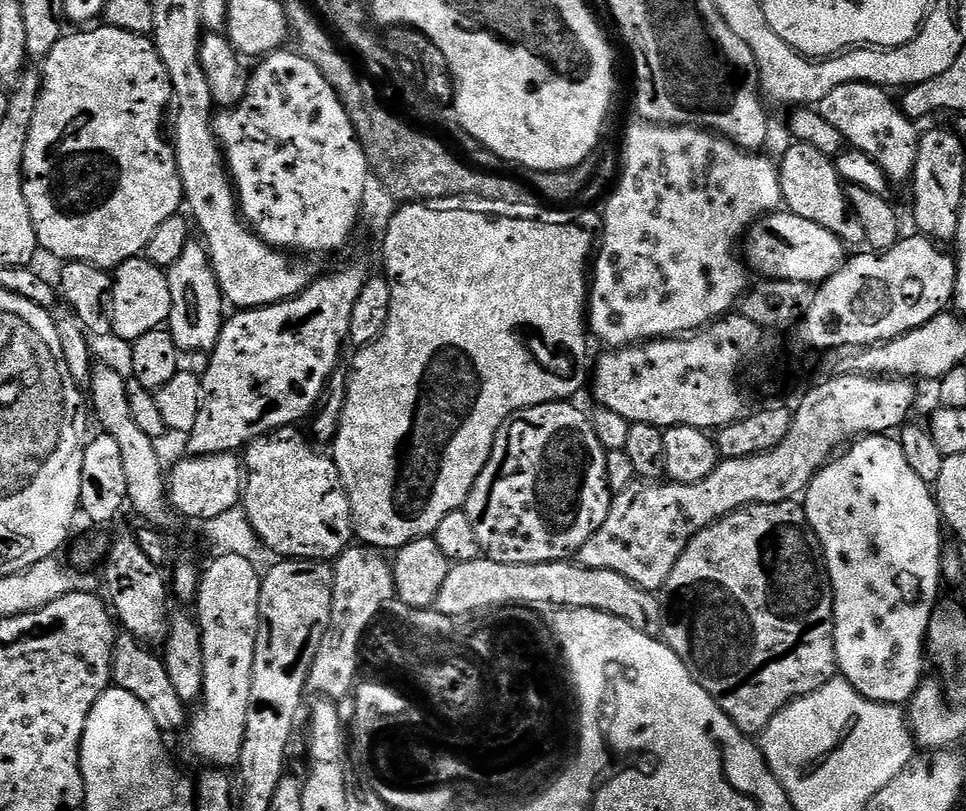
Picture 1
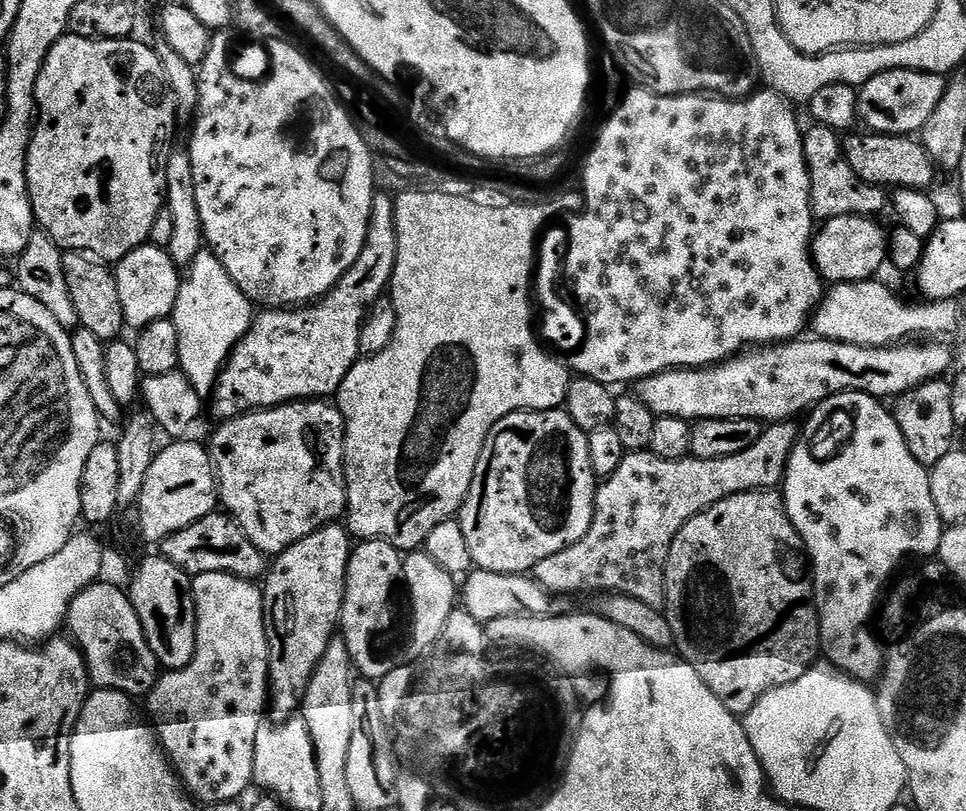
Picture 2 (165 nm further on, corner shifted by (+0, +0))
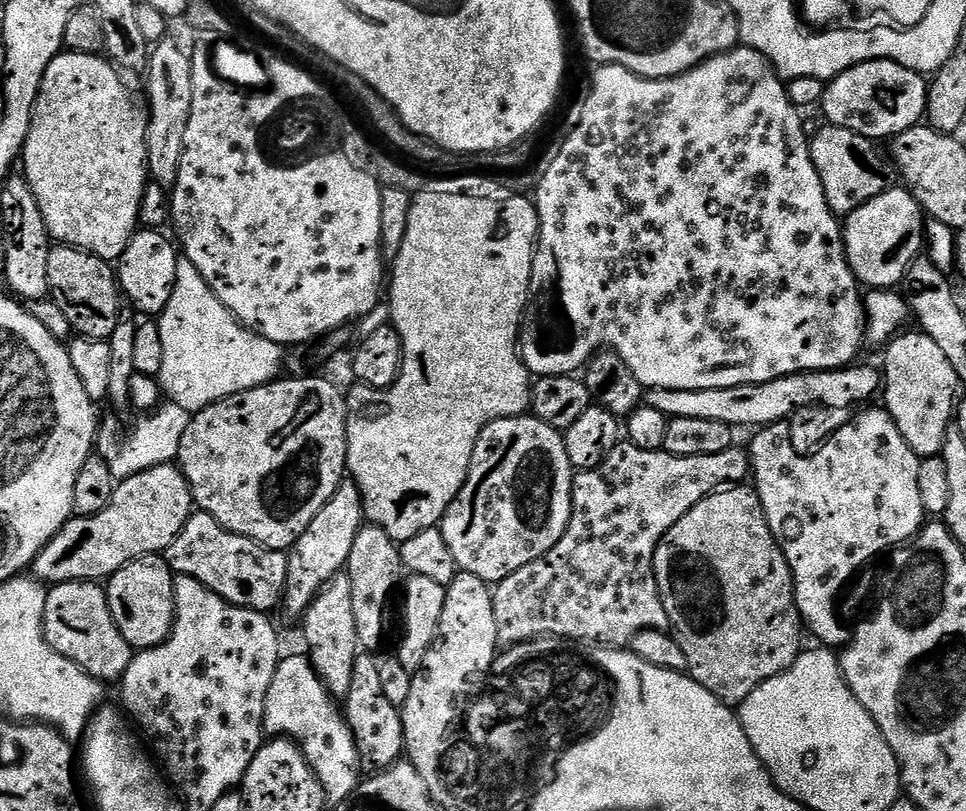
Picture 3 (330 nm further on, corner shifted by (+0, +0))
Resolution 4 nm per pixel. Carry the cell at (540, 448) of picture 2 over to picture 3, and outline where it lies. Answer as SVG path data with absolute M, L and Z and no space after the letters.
M531 414L490 421L474 446L468 480L438 525L457 569L495 586L547 554L570 526L573 475L570 454L566 454L564 437L557 429Z

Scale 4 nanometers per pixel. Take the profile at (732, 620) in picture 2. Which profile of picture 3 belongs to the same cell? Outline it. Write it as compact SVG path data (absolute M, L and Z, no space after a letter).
M729 486L702 498L702 502L698 502L698 506L694 506L694 510L690 510L690 514L678 518L675 526L665 534L652 561L654 562L660 597L666 606L668 627L671 635L675 636L678 646L682 646L682 654L686 654L687 675L691 676L693 680L697 680L706 690L710 690L710 694L714 694L714 698L718 698L723 704L738 706L762 682L788 671L793 662L800 657L802 621L796 605L796 583L792 577L790 566L786 562L786 554L778 546L778 542L770 530L760 495L757 494L755 487Z

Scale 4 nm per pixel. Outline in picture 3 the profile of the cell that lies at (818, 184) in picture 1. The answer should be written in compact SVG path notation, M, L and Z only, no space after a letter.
M833 124L824 126L817 136L810 140L814 170L822 182L826 202L838 218L846 218L858 206L878 198L897 183L898 173L889 157L877 141L866 138L849 128L839 128Z

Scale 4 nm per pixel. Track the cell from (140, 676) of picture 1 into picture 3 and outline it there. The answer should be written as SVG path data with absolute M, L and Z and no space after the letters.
M75 580L54 584L44 598L44 640L55 652L70 658L84 672L101 682L119 681L130 666L134 649L122 638L122 630L110 614L107 591L99 583Z

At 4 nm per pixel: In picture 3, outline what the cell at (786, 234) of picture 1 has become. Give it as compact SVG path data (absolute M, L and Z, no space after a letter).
M903 186L889 188L846 217L842 224L844 253L850 270L865 289L892 290L905 283L910 266L921 259L925 223L924 209Z

